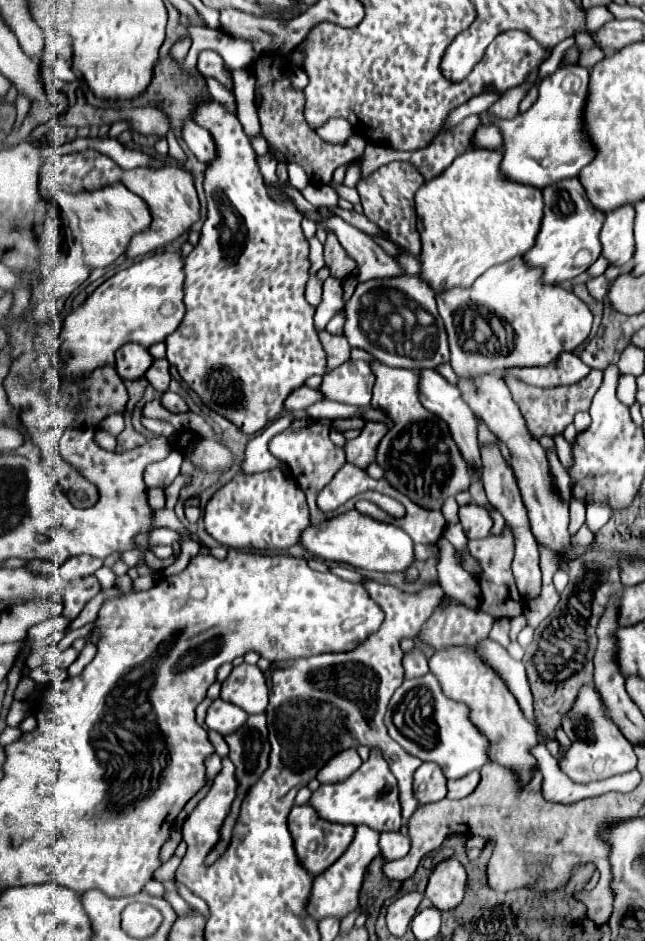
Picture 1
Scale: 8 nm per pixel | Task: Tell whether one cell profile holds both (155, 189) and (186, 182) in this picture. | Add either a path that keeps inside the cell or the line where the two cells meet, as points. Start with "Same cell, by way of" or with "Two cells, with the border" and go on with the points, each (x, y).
Same cell, by way of (178, 177)

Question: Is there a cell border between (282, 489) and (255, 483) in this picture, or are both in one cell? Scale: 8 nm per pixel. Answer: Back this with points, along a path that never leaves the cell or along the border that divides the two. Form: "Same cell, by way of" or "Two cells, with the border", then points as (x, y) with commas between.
Same cell, by way of (262, 476)

